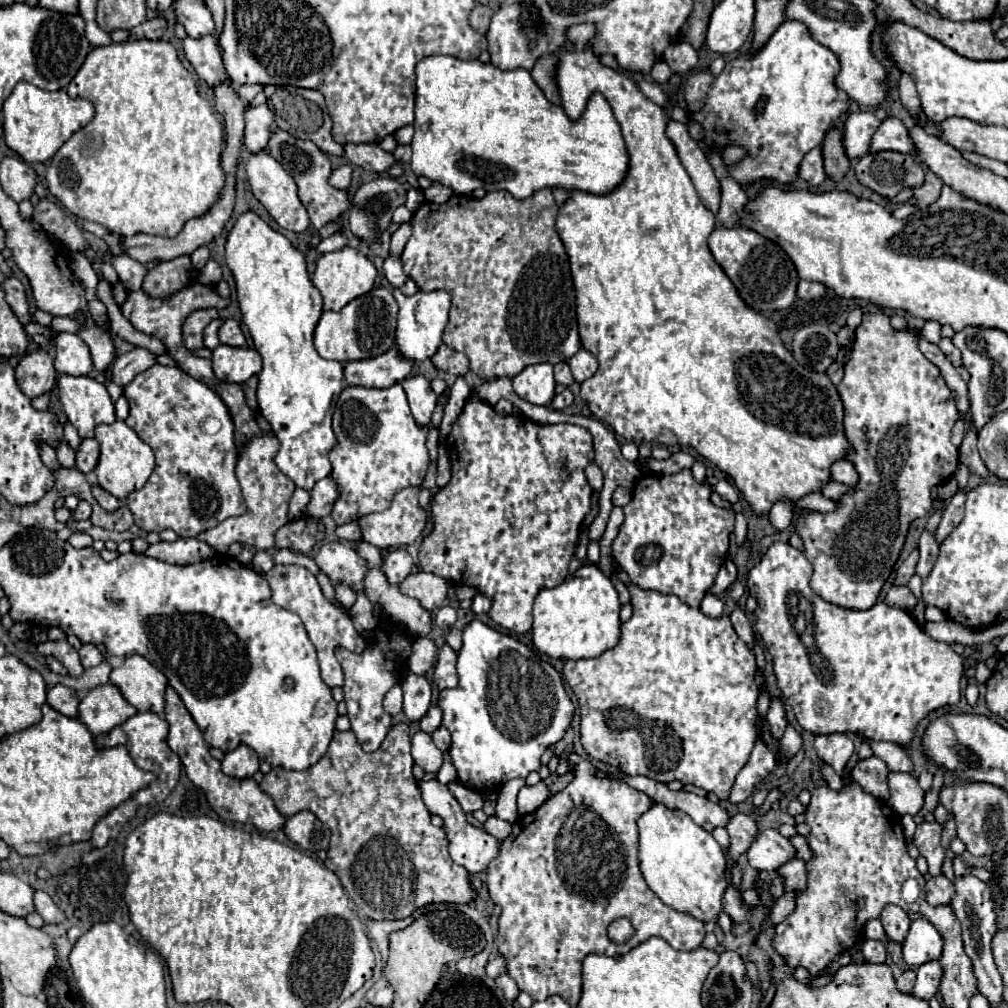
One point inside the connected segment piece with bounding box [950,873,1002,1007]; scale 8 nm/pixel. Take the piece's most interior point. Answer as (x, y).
(972, 903)

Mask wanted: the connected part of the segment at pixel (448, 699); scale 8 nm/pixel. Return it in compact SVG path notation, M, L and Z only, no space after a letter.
M476 617L464 627L462 633L462 649L458 651L458 677L460 681L456 689L440 691L438 707L444 713L442 725L452 735L450 757L458 769L460 783L478 791L484 787L484 783L502 787L514 777L528 777L530 771L538 771L540 755L562 739L574 717L574 705L566 695L560 673L556 673L548 661L540 661L540 657L524 643L488 627Z

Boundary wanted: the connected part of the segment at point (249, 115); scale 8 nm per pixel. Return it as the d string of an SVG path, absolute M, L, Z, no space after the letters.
M248 105L244 111L244 145L248 151L256 153L262 151L270 139L270 135L278 129L274 121L274 113L268 109L268 105Z

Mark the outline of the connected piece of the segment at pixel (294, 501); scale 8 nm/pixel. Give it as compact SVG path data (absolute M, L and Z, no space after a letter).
M296 489L290 499L290 511L288 519L302 519L306 517L306 505L310 501L310 493L306 489Z

